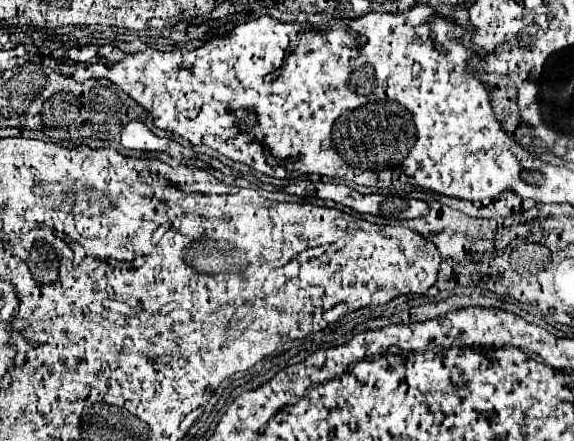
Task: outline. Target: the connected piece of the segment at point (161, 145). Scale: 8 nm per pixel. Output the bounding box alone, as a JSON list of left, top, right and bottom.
[121,122,169,152]

